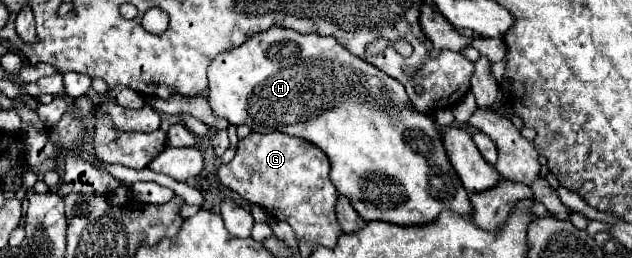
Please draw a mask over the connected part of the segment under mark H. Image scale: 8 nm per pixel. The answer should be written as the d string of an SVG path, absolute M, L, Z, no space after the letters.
M271 28L271 30L265 30L261 34L255 34L253 38L247 38L241 46L233 48L233 50L225 50L221 52L211 64L209 64L209 106L213 110L213 116L215 118L225 118L229 124L247 124L253 132L261 132L261 134L267 134L267 132L283 132L283 134L291 134L291 136L299 136L299 138L305 138L309 142L313 142L317 148L321 148L327 158L331 160L331 182L337 186L337 190L351 200L353 208L367 220L379 220L379 222L389 222L389 224L399 224L399 226L425 226L425 224L431 224L437 220L437 216L443 212L443 210L449 210L449 212L457 212L465 218L471 218L473 216L473 206L471 206L471 200L469 200L469 192L465 190L465 186L461 184L455 168L451 166L449 162L449 156L445 152L445 146L443 146L443 136L441 132L437 130L435 122L427 116L427 114L421 114L413 108L407 92L405 92L405 86L401 82L397 82L395 78L391 76L385 76L385 72L381 72L379 68L375 68L373 64L353 56L349 50L345 50L335 38L331 36L319 36L319 34L299 34L299 32L293 32L293 30L285 30L285 28Z

